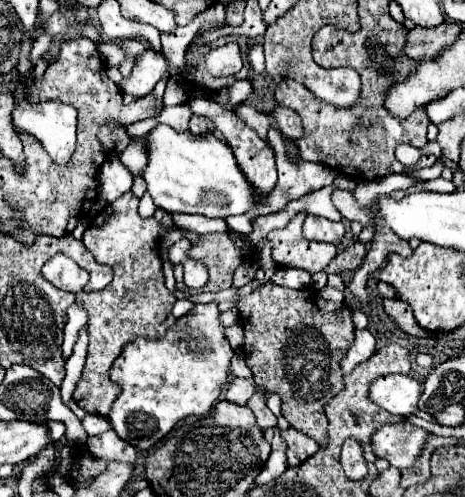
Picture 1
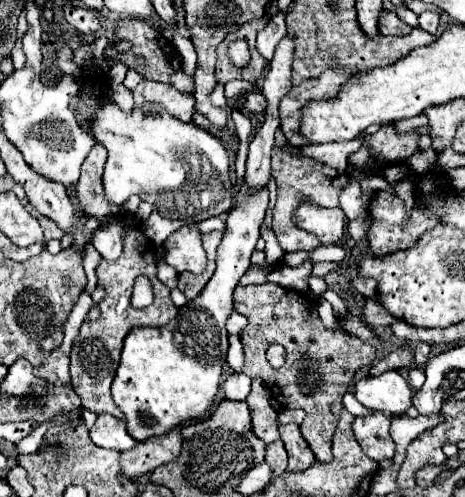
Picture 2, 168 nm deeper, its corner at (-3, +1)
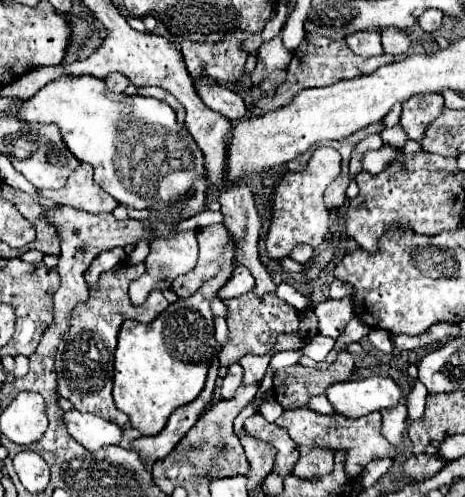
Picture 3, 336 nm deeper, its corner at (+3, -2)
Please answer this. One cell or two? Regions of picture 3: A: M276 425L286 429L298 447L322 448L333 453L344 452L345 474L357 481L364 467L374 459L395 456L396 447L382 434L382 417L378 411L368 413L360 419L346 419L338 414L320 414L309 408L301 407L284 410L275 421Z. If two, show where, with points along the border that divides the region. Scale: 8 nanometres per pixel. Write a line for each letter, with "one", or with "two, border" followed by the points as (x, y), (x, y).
A: one

